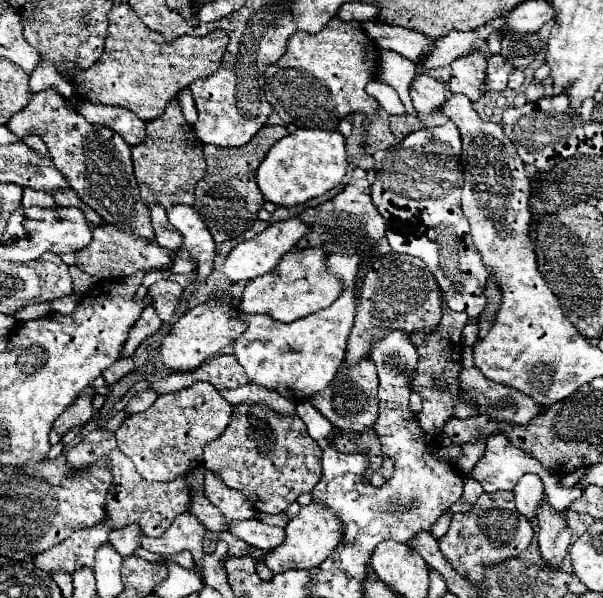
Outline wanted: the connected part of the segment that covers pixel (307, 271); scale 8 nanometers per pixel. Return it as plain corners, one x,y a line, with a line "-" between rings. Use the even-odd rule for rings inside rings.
321,248
289,252
273,272
251,280
243,290
241,312
267,314
279,322
293,322
331,306
341,294
341,278
327,268
327,254

